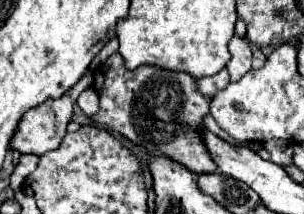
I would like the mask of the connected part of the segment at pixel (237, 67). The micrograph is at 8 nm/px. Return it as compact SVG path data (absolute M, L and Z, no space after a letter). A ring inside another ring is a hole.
M237 34L229 40L229 54L231 60L227 64L227 70L231 74L231 80L241 80L243 74L247 74L247 70L251 70L251 48L247 38L239 38Z

